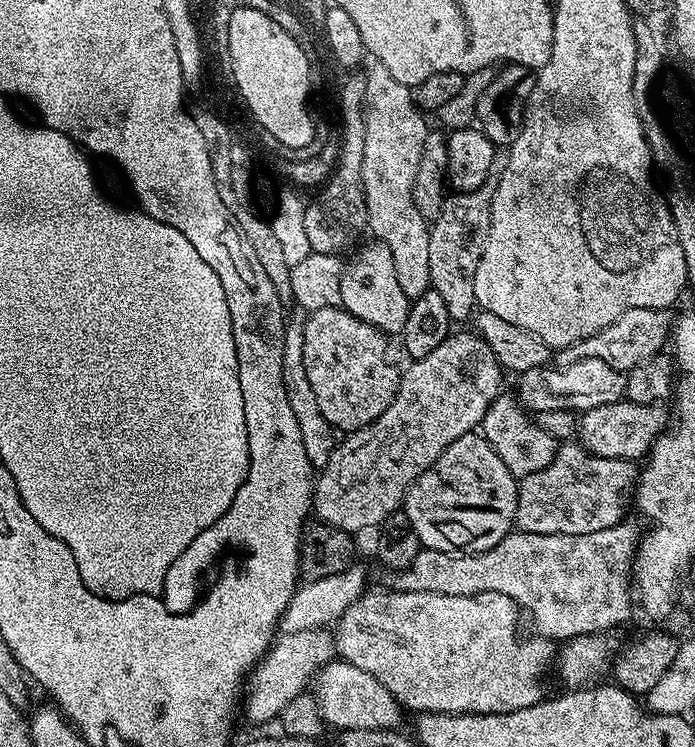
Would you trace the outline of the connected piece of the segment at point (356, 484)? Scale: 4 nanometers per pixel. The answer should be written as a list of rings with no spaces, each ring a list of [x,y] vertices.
[[[472,330],[453,331],[438,350],[426,354],[426,358],[411,361],[407,366],[408,369],[403,369],[392,404],[366,426],[347,433],[333,448],[326,466],[319,469],[312,489],[312,512],[323,524],[338,526],[353,534],[359,534],[363,528],[379,529],[381,522],[403,505],[408,487],[440,457],[442,450],[446,450],[450,442],[479,429],[486,410],[502,392],[502,369],[498,358],[494,358],[494,350],[490,350],[484,339]]]

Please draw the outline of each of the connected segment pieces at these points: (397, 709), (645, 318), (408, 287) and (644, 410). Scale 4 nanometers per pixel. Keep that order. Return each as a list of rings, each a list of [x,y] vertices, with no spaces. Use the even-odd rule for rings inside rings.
[[[334,658],[320,669],[314,677],[314,695],[325,725],[336,727],[336,730],[378,730],[379,728],[399,729],[402,705],[395,696],[374,678],[353,664]]]
[[[646,306],[626,310],[626,314],[618,314],[618,318],[614,318],[614,322],[610,322],[610,326],[606,326],[598,334],[574,342],[570,347],[563,349],[563,359],[571,362],[587,356],[602,358],[602,362],[610,362],[614,370],[627,374],[634,366],[638,366],[638,362],[646,362],[646,358],[659,356],[665,351],[674,331],[672,314],[667,308],[647,308]]]
[[[372,62],[369,63],[369,68],[365,67],[362,72],[362,77],[365,82],[365,98],[363,100],[364,120],[365,120],[365,140],[366,146],[363,147],[362,159],[362,186],[365,190],[366,210],[368,211],[368,225],[367,231],[371,233],[377,241],[386,244],[387,249],[393,254],[394,269],[398,276],[398,285],[402,286],[402,291],[406,294],[406,298],[410,301],[417,300],[422,294],[426,294],[428,289],[432,287],[432,280],[430,274],[430,234],[428,229],[430,227],[429,221],[425,220],[424,215],[418,210],[418,206],[414,202],[414,174],[418,174],[418,161],[422,159],[422,146],[426,142],[426,134],[430,130],[430,124],[427,124],[425,113],[416,105],[416,97],[413,89],[407,84],[398,82],[398,78],[394,78],[394,74],[390,74],[390,70],[386,70],[386,66]]]
[[[627,398],[618,402],[610,402],[610,406],[594,406],[594,410],[586,410],[578,420],[578,440],[587,452],[604,458],[622,458],[633,462],[640,462],[652,451],[656,439],[665,432],[670,424],[670,412],[664,409],[663,403],[639,404]]]

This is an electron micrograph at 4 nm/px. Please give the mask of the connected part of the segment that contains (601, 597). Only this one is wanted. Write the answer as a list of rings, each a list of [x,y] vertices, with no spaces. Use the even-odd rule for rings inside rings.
[[[621,522],[610,526],[606,530],[594,530],[594,534],[530,534],[513,530],[509,532],[498,546],[494,546],[485,552],[443,552],[433,548],[421,547],[418,558],[410,562],[408,568],[399,569],[392,580],[391,587],[398,592],[425,592],[426,594],[450,594],[451,596],[473,596],[474,594],[486,594],[487,592],[497,592],[506,594],[511,600],[519,604],[525,613],[532,615],[532,624],[537,633],[545,636],[547,640],[553,642],[563,642],[573,640],[575,636],[585,636],[595,632],[611,633],[611,628],[616,628],[619,624],[624,624],[632,616],[632,604],[634,608],[634,561],[636,559],[636,549],[640,547],[641,529],[636,529],[629,522]]]

